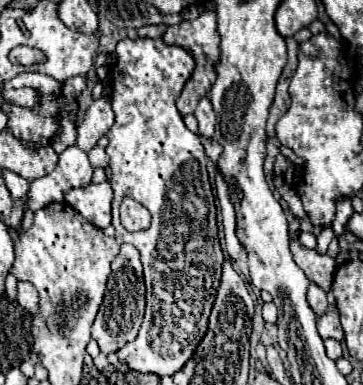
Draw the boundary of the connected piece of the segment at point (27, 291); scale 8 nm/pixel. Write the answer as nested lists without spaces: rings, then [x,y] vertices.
[[[17,282],[17,302],[27,312],[31,312],[31,314],[37,312],[37,308],[39,308],[39,294],[37,294],[35,286],[31,286],[31,282]]]

